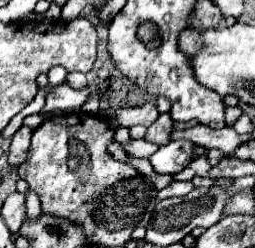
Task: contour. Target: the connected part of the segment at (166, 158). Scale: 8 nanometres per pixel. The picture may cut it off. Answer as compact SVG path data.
M171 141L163 147L159 147L151 157L149 163L153 165L153 169L157 173L169 173L175 175L179 171L183 171L189 161L191 161L191 153L193 153L193 143L189 141Z

